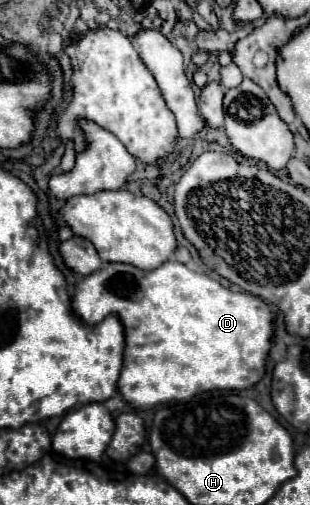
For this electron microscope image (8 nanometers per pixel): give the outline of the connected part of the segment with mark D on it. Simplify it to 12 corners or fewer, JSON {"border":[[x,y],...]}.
{"border":[[190,260],[107,264],[71,294],[125,330],[149,410],[265,372],[273,312]]}

